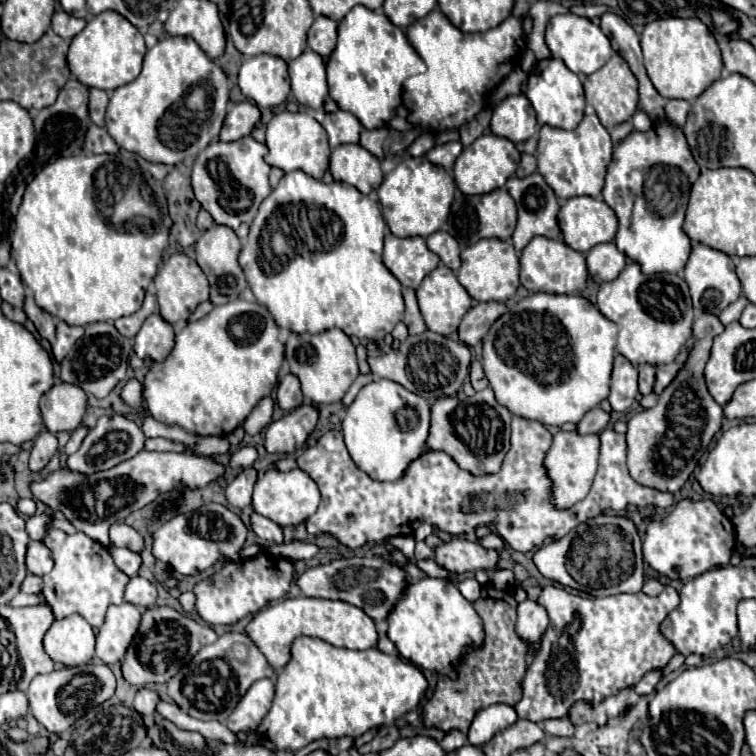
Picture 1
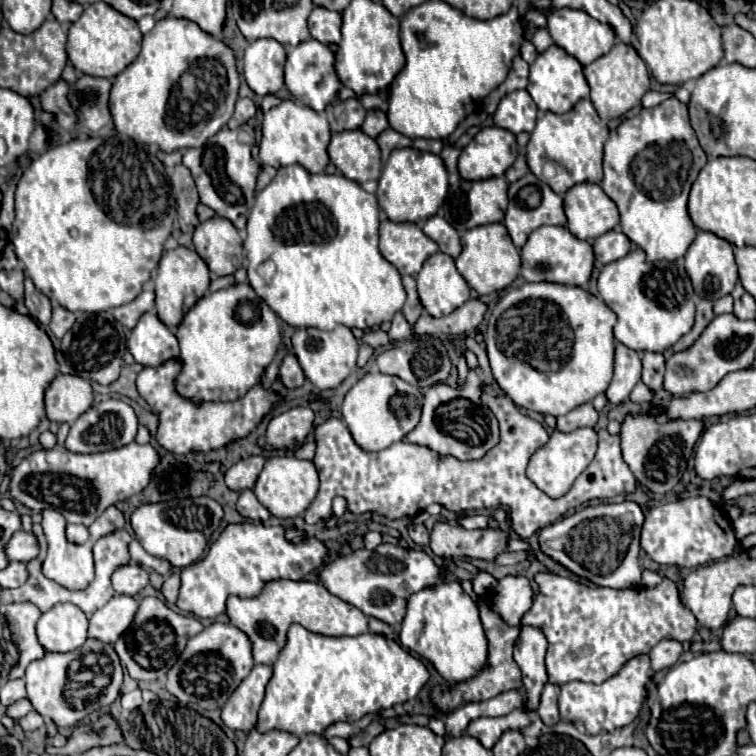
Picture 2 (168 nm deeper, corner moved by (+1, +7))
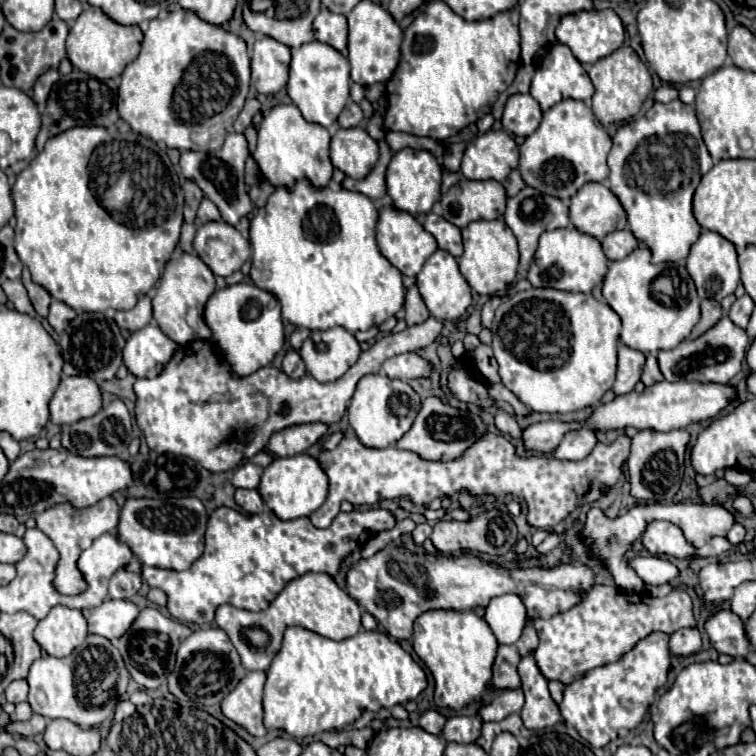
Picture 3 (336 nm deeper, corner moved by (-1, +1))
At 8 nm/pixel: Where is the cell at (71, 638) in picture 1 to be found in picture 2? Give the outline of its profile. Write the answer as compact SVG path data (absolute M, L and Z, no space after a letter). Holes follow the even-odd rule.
M56 604L40 616L36 632L48 652L72 652L88 638L88 618L74 604Z

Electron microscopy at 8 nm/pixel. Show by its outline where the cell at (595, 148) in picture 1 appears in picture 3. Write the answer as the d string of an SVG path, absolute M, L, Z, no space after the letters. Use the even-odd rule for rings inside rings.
M566 98L564 102L558 102L556 106L546 110L536 134L530 134L524 144L520 144L518 170L528 186L566 202L586 182L604 182L608 178L606 156L610 152L610 146L612 140L596 120L594 112L582 100ZM554 160L562 166L562 172L558 176L552 176Z

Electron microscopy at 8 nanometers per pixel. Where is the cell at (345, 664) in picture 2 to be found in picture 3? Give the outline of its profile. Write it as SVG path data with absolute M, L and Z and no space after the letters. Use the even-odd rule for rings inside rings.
M300 626L286 628L280 652L274 656L264 686L264 726L268 730L284 730L294 738L314 736L324 730L340 730L346 724L354 724L364 710L392 708L414 700L426 688L424 670L412 660L412 656L398 644L392 642L384 632L360 630L356 636L346 640L330 640L316 632Z

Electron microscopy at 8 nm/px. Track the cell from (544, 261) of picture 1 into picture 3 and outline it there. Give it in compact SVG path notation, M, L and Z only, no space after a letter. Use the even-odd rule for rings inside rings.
M558 228L552 232L544 232L540 236L536 256L528 270L528 280L536 288L558 288L558 290L588 294L596 284L602 282L606 270L608 270L608 258L602 252L600 240L576 228Z

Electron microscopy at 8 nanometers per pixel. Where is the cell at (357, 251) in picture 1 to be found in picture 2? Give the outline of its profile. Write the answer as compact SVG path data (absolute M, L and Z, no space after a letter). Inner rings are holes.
M290 164L286 168L280 168L276 178L264 188L258 192L256 196L256 204L248 216L248 236L244 240L244 250L246 250L246 258L248 258L248 280L250 280L250 286L254 288L254 292L266 300L266 304L290 326L294 328L318 328L318 330L332 330L336 324L344 324L348 328L374 328L374 326L380 326L382 322L390 322L392 316L402 308L404 300L406 300L406 292L404 292L404 286L402 284L401 275L378 250L378 226L380 226L380 212L378 212L378 202L376 202L376 196L374 194L368 194L364 188L360 188L360 184L344 178L342 174L310 174L306 172L306 168L302 168L300 164ZM266 260L272 260L276 264L276 274L266 280L258 274L258 266Z

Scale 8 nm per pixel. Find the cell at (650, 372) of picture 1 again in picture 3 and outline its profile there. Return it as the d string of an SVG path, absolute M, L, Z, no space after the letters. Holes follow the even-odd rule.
M646 354L646 366L644 366L644 372L642 372L642 382L644 382L644 386L662 382L662 380L664 380L664 376L660 374L656 356L654 356L654 354Z

